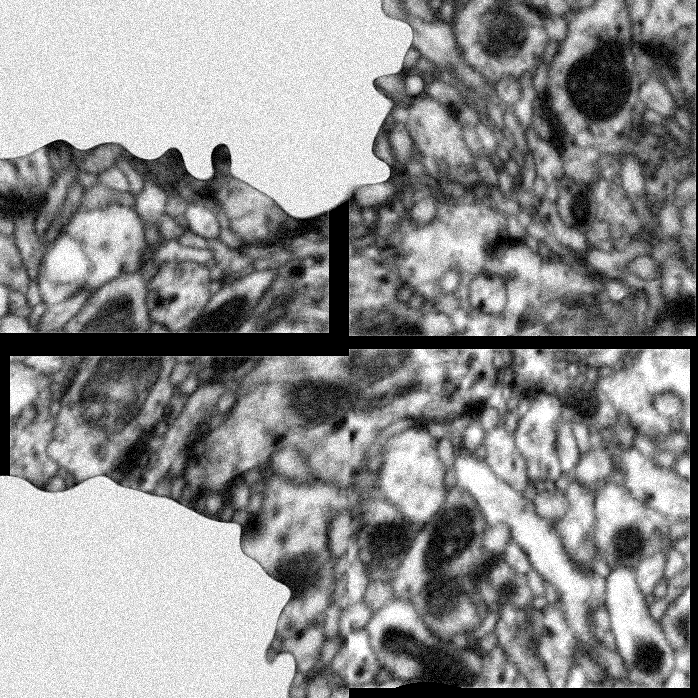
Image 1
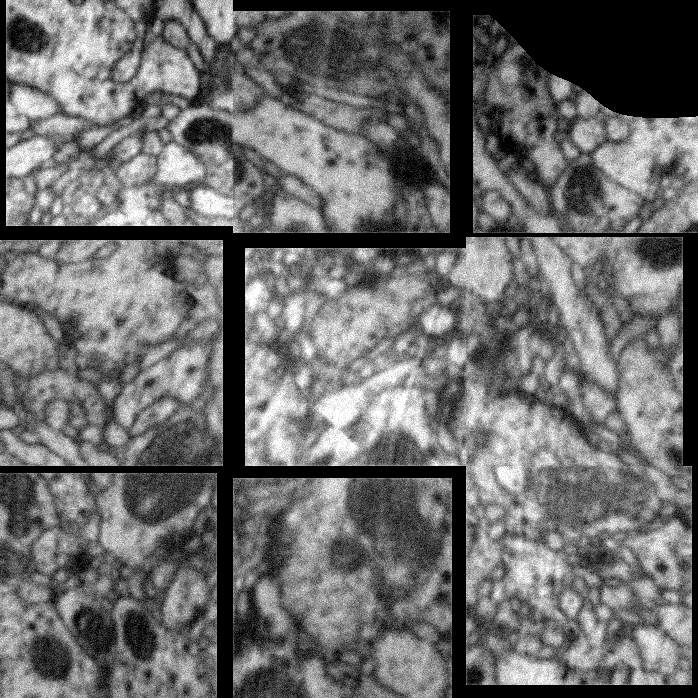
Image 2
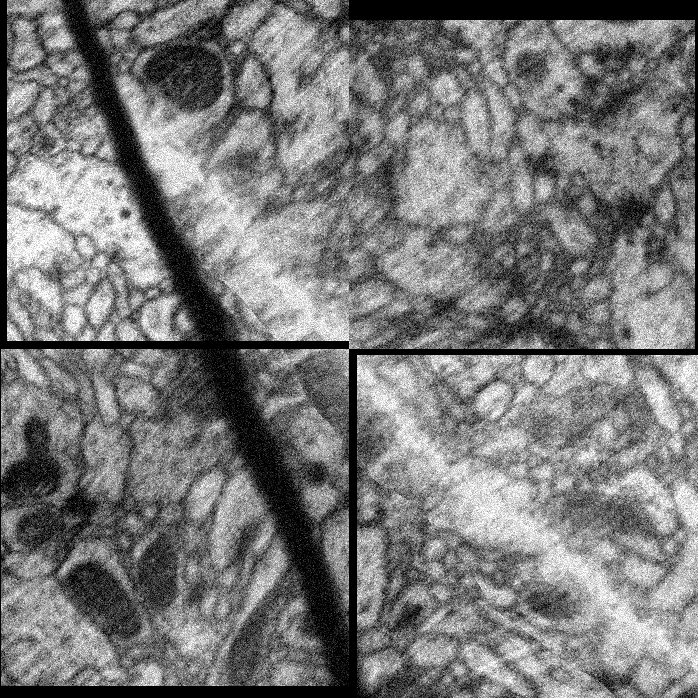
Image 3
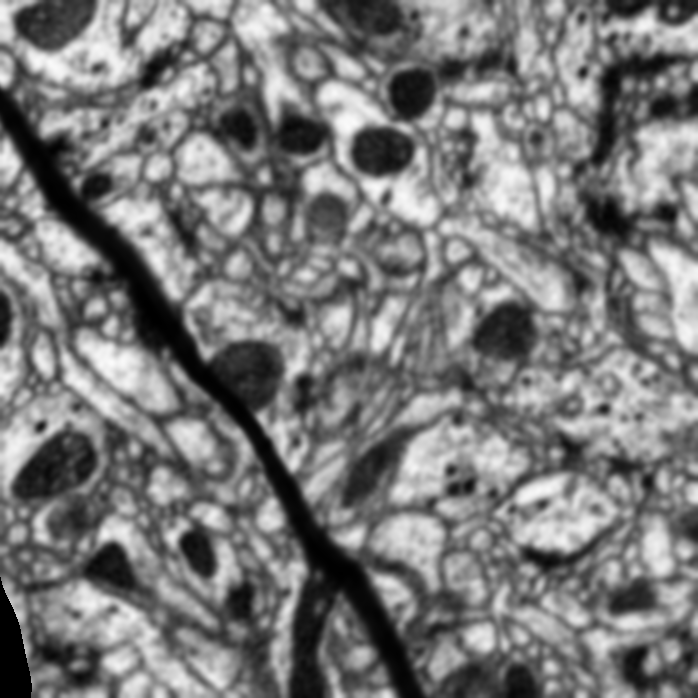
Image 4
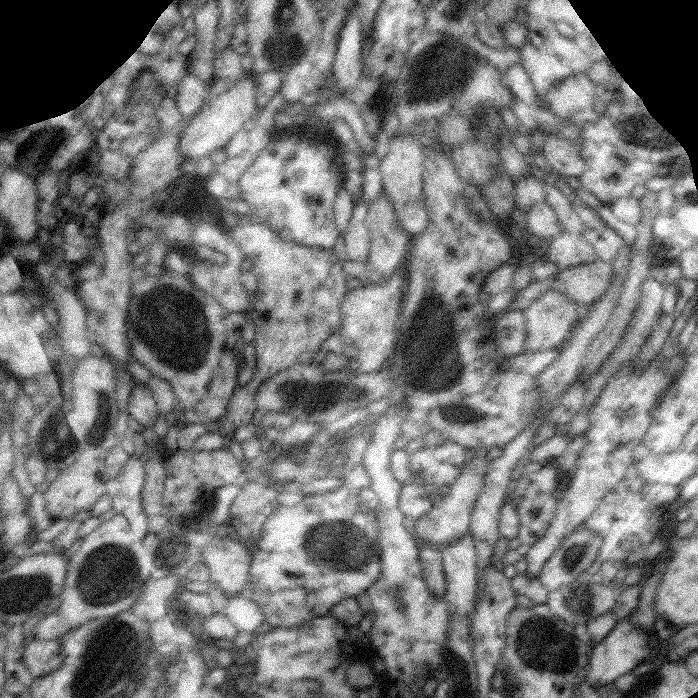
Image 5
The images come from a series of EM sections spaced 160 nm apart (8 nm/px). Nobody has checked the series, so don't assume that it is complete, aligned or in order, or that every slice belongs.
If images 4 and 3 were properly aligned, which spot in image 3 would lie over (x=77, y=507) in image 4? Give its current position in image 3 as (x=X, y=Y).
(x=46, y=517)

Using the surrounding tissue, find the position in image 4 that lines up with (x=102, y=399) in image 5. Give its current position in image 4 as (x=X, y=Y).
(x=498, y=207)

